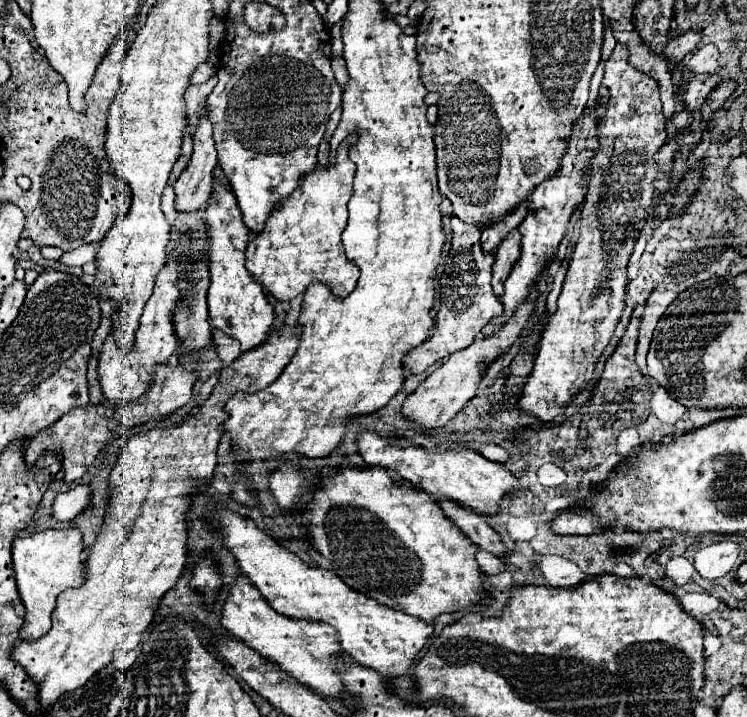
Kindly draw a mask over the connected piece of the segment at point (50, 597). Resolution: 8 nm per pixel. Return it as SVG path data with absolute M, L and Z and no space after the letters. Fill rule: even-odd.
M47 529L31 537L15 539L11 555L17 591L25 605L25 623L19 629L19 639L35 641L49 629L49 617L57 605L57 595L69 587L79 587L83 583L83 561L87 553L77 529Z

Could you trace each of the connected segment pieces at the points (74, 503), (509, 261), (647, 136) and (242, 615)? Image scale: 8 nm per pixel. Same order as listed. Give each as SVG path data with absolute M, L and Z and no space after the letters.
M73 483L69 491L63 491L53 501L53 517L57 521L73 521L89 507L91 487L87 483Z
M513 229L509 235L503 239L503 243L495 251L495 263L493 263L493 291L495 295L503 295L503 283L507 281L507 275L511 273L511 267L515 265L515 259L519 259L519 231Z
M617 43L605 63L605 77L599 89L599 147L583 171L587 175L587 195L581 203L579 239L569 259L557 311L543 331L535 367L519 399L523 411L543 421L551 421L563 413L563 407L573 395L591 381L595 363L625 309L627 263L639 237L639 225L647 217L647 207L653 203L653 181L659 171L653 155L667 137L665 117L661 113L657 83L631 67L627 55L627 47Z
M237 573L233 583L227 587L227 601L221 611L221 625L233 635L243 639L251 649L261 653L265 659L275 661L281 669L297 679L301 685L325 695L325 697L343 697L343 685L335 671L335 657L341 653L339 637L335 629L321 621L309 619L291 619L279 615L267 599L255 589L245 573Z

